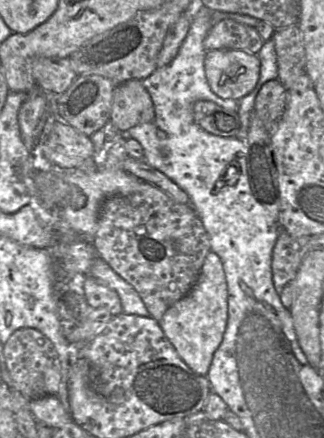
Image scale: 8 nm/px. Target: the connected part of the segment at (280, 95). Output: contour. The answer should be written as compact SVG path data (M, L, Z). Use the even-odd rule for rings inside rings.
M278 79L267 81L256 95L254 113L270 134L275 131L283 117L286 98L287 90Z

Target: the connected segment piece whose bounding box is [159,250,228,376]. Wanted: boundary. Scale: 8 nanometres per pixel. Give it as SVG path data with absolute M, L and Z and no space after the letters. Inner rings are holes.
M209 251L191 291L174 303L159 321L181 359L198 375L207 376L228 322L228 286L220 257Z

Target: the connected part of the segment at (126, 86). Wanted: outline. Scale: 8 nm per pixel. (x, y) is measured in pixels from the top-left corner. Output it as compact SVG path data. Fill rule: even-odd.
M128 80L116 85L110 121L121 132L127 132L139 124L152 122L154 117L153 101L141 80Z

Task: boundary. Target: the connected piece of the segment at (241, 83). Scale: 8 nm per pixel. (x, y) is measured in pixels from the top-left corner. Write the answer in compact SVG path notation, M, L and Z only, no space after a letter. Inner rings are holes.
M237 49L206 52L205 73L211 90L223 99L239 100L254 90L260 77L256 54Z

